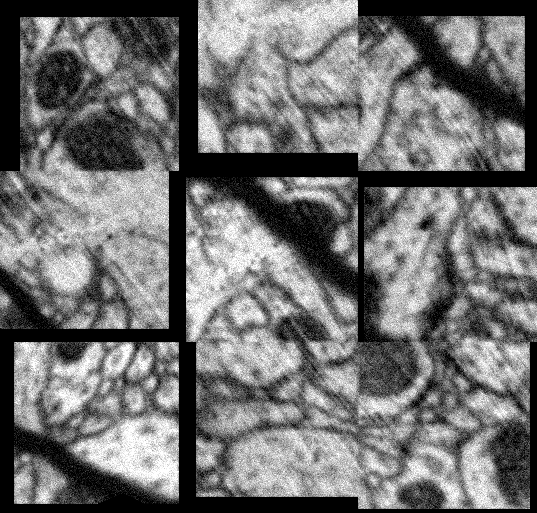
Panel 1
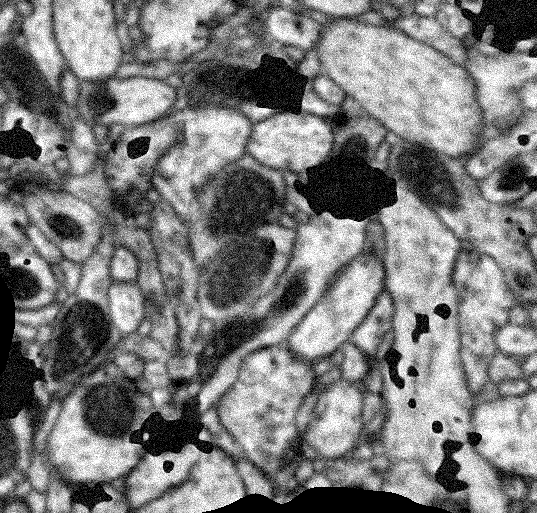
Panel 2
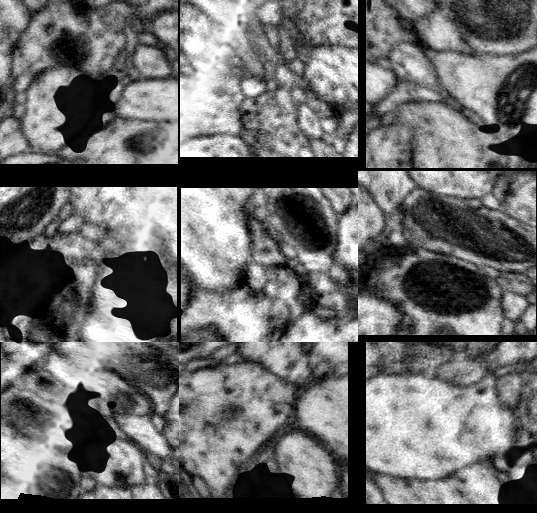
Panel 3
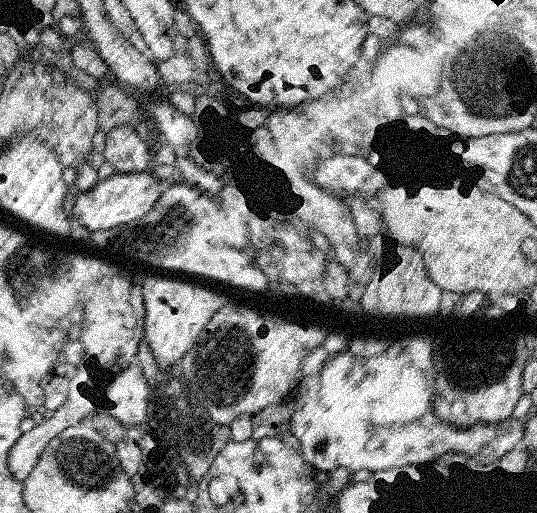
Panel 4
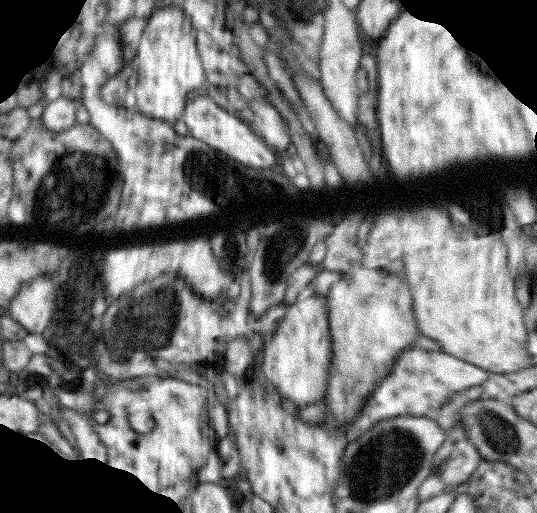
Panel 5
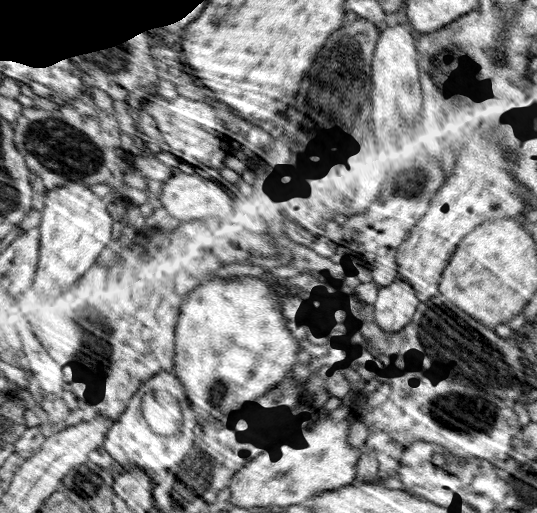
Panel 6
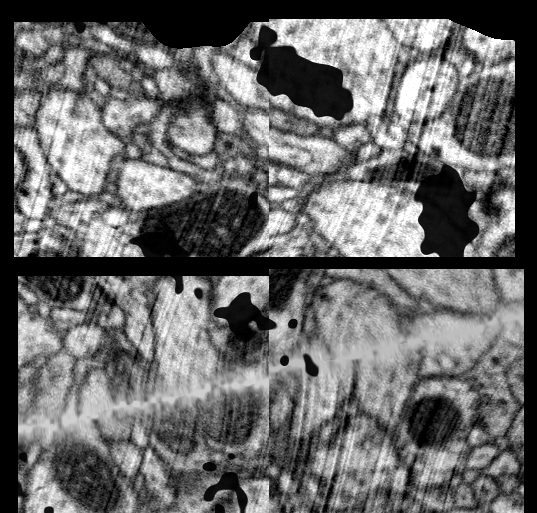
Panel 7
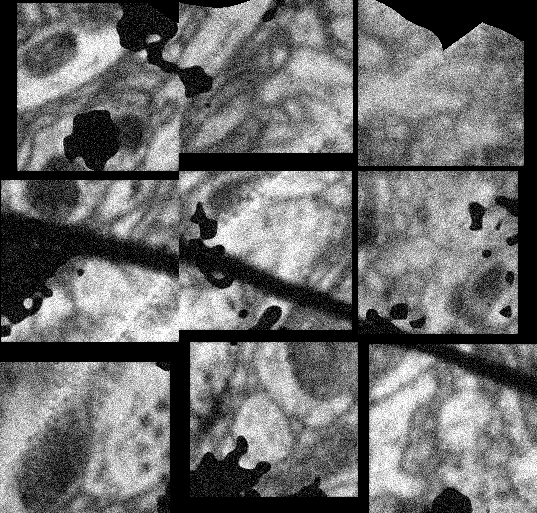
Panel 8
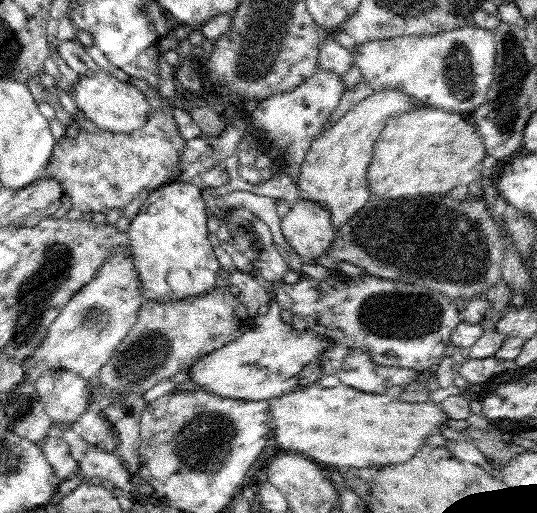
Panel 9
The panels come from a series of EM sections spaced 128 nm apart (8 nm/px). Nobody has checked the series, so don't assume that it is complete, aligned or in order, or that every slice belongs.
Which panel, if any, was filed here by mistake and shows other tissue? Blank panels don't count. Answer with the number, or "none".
8

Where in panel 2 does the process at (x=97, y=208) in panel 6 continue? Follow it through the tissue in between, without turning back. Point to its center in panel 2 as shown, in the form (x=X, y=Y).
(x=85, y=27)

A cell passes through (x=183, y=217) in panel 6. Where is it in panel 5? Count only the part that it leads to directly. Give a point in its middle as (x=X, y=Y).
(x=210, y=122)

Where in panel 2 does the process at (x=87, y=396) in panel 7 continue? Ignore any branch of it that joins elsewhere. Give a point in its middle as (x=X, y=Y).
(x=126, y=303)

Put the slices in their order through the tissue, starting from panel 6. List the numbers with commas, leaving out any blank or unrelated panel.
6, 9, 3, 4, 5, 7, 1, 2

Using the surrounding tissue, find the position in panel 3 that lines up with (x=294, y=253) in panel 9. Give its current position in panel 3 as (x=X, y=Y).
(x=352, y=245)

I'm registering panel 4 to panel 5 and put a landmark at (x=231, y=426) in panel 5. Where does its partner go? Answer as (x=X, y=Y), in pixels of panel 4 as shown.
(x=308, y=444)

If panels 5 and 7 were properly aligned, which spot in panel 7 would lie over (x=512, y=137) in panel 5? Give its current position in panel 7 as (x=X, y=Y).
(x=370, y=31)

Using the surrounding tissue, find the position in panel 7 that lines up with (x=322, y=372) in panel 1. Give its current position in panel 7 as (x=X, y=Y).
(x=413, y=125)

